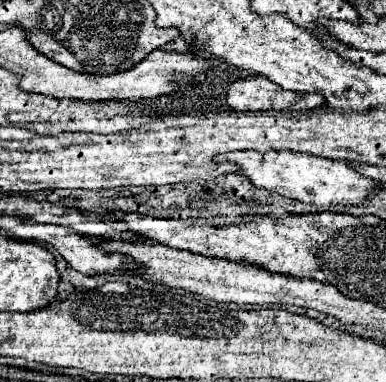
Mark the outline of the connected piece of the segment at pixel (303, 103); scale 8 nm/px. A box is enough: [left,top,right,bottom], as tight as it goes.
[227,76,325,112]

